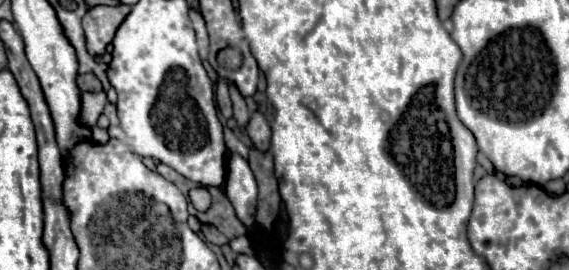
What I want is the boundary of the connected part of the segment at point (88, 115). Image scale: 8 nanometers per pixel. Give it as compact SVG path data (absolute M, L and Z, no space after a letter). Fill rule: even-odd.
M83 93L83 109L81 109L81 123L95 127L99 115L107 105L105 93Z

